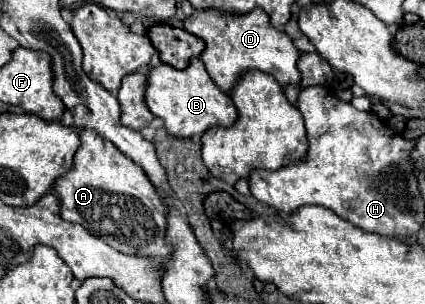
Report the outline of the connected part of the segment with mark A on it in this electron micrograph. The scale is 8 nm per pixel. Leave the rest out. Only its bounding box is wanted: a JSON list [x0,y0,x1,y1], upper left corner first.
[55,129,171,261]

